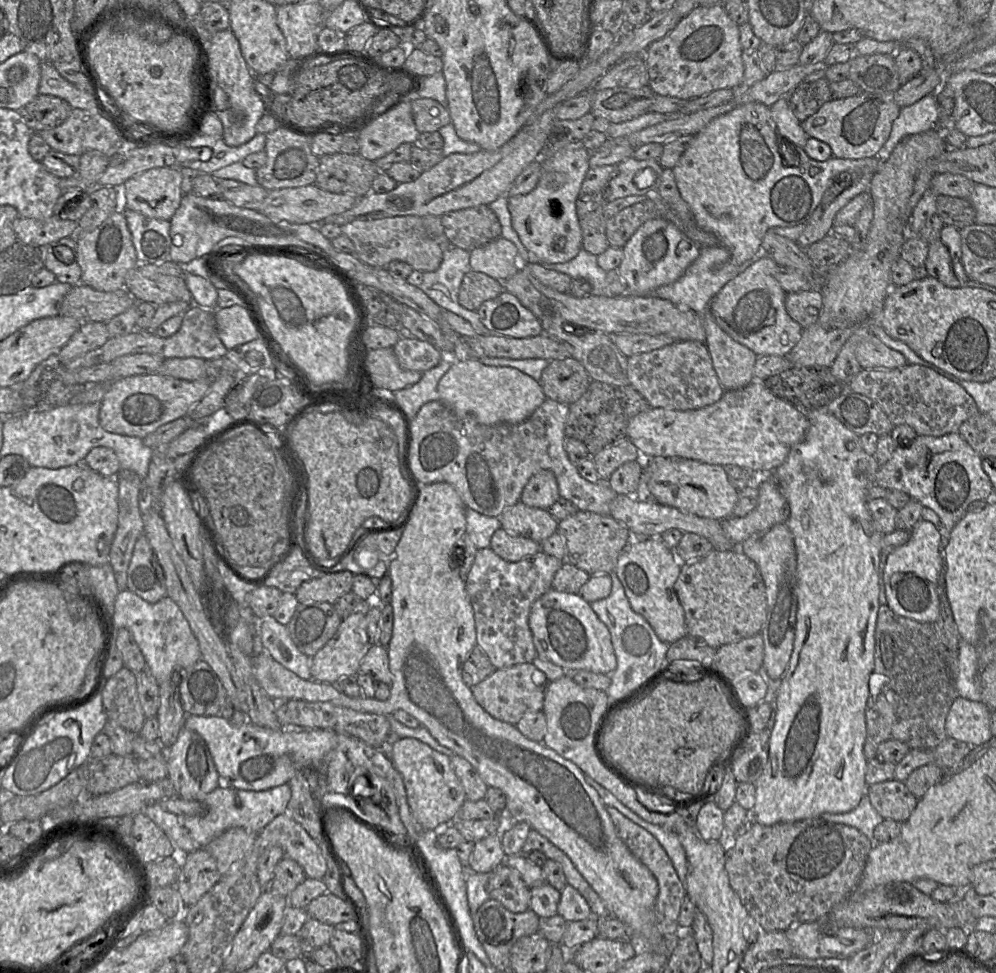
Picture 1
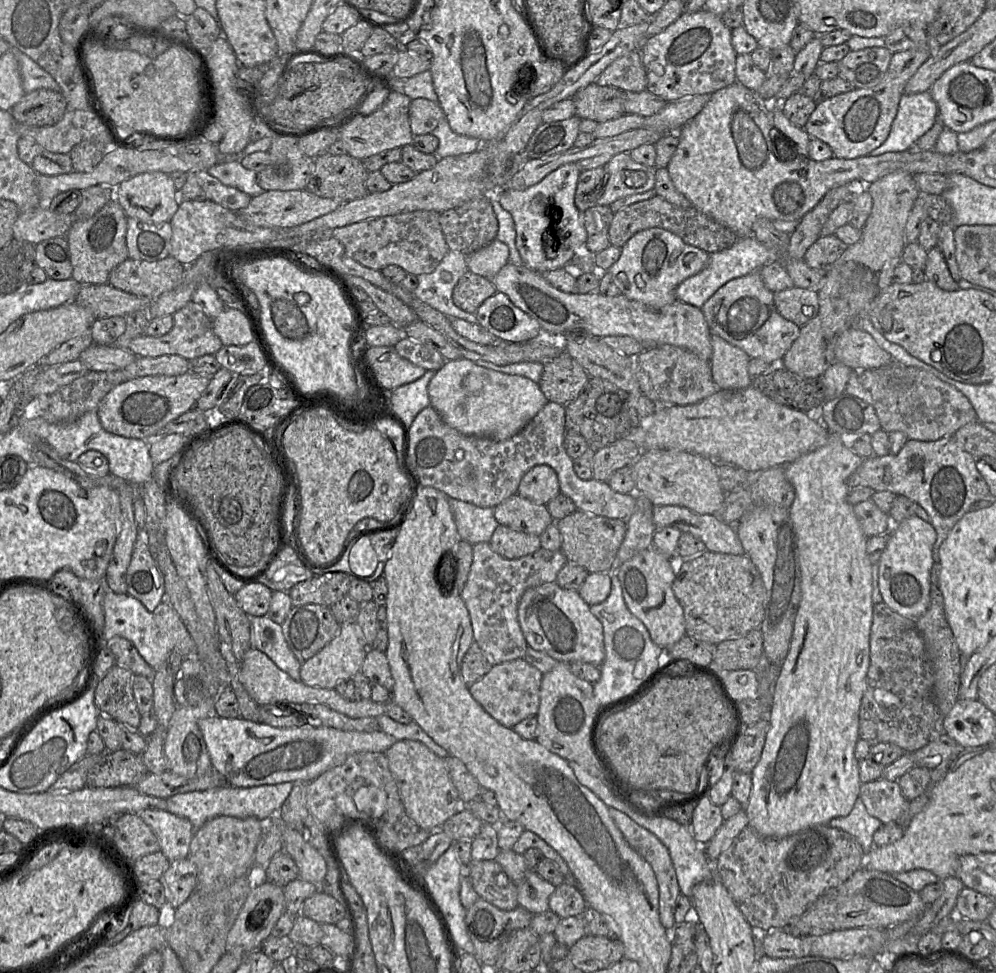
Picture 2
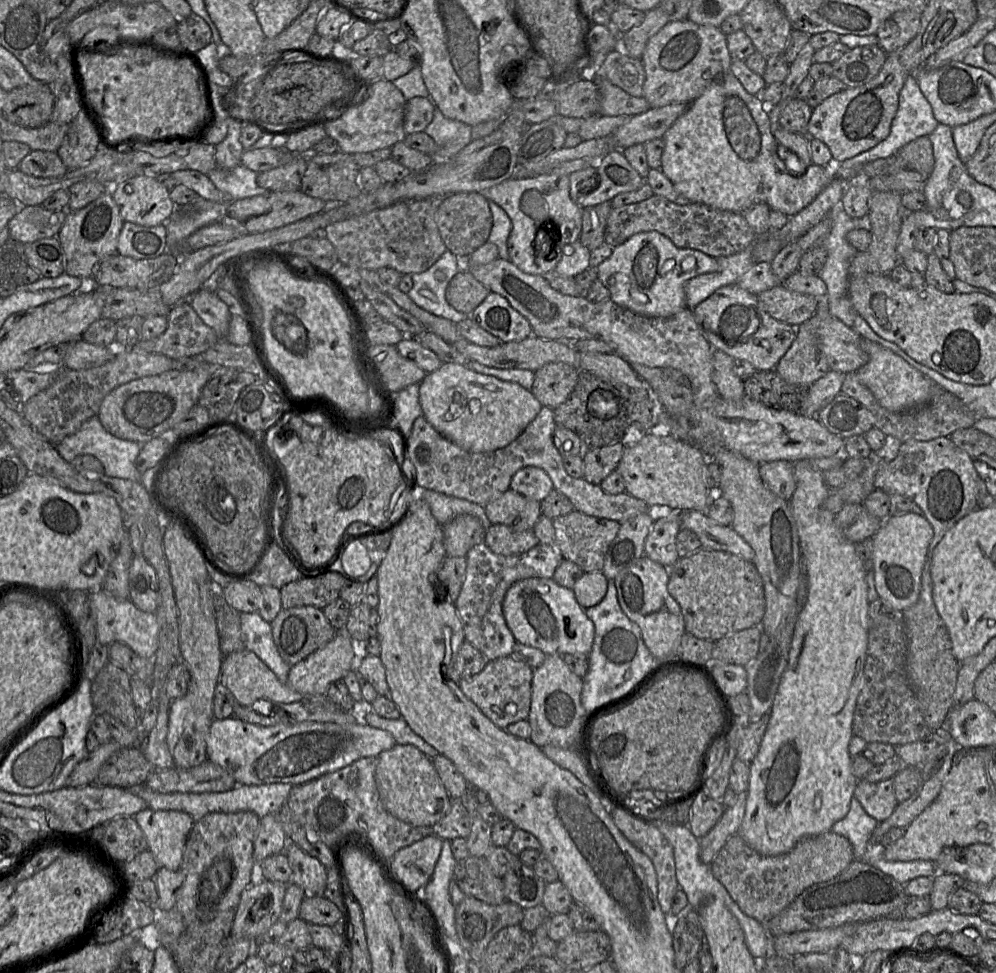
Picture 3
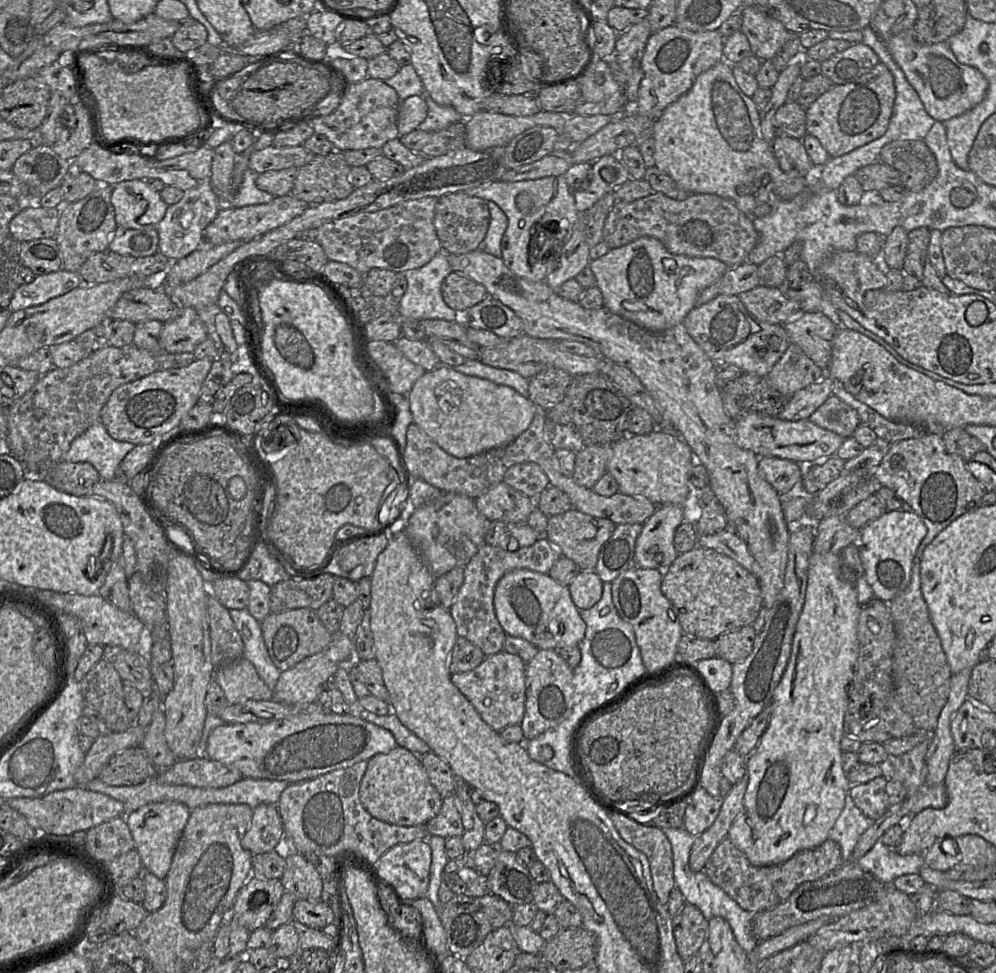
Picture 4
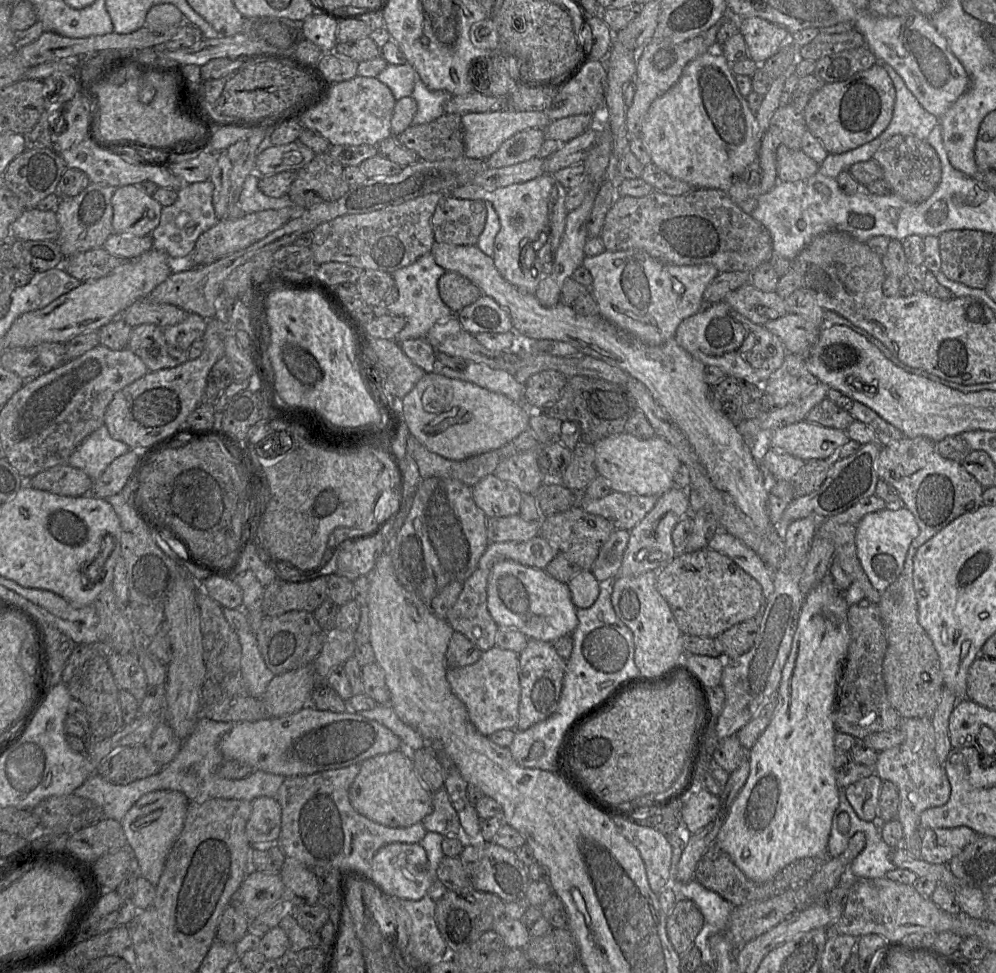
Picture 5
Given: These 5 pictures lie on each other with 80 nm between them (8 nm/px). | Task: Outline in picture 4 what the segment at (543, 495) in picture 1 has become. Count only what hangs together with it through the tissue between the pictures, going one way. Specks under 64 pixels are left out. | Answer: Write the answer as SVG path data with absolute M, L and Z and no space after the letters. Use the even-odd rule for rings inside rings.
M534 462L512 465L506 470L503 482L530 499L536 499L549 486L548 477L541 467Z

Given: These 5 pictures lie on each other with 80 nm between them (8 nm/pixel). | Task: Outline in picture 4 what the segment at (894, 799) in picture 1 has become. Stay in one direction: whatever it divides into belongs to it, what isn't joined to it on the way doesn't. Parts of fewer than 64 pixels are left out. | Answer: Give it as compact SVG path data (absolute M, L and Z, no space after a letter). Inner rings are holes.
M878 776L866 783L852 784L848 794L865 816L877 820L889 809L886 783L884 776Z

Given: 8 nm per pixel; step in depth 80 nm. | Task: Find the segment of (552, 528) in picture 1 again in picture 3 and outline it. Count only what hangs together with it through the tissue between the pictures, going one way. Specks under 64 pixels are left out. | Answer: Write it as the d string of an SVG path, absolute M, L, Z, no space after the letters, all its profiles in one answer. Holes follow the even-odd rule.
M511 489L485 504L484 510L492 524L506 525L515 531L533 530L542 515L540 502Z

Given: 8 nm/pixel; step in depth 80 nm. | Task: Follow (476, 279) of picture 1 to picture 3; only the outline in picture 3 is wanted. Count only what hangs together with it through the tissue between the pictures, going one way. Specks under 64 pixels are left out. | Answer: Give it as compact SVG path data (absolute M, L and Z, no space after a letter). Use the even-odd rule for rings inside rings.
M463 268L449 281L445 290L447 303L455 310L469 315L490 291Z

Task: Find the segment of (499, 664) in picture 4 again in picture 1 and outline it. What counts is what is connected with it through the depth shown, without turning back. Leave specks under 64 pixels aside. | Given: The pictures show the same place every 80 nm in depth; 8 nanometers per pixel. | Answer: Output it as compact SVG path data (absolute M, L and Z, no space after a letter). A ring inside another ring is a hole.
M522 663L495 671L479 684L470 687L477 703L492 717L516 725L526 713L542 711L549 680L532 663Z

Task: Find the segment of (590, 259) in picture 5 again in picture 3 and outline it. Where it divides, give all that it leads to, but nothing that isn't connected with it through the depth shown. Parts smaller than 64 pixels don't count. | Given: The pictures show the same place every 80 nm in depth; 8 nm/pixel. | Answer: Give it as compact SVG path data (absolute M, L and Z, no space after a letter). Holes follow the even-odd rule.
M655 231L632 235L596 267L598 279L610 292L610 300L650 317L669 317L687 307L684 284L717 269L716 258L698 250L678 248L669 238Z

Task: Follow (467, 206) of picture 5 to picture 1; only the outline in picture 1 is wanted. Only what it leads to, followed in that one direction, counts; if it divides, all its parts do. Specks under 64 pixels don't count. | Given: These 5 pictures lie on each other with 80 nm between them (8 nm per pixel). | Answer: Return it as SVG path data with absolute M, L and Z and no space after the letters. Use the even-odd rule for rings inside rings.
M489 205L448 212L440 220L450 244L469 252L501 237L501 224Z

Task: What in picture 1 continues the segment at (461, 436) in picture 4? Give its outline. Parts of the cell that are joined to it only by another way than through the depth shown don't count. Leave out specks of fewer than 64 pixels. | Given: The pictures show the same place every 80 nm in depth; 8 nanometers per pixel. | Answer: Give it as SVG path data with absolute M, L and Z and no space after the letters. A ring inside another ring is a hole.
M475 359L454 363L437 386L439 400L458 416L470 416L484 425L525 421L545 401L540 383L512 367L482 364Z

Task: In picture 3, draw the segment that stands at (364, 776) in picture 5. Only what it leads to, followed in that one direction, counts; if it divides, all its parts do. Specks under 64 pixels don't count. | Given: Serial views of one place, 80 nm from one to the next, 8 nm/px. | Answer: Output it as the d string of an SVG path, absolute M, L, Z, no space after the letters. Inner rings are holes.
M395 744L390 750L380 753L375 782L384 809L410 825L432 827L451 809L452 798L441 782L432 759L414 745Z

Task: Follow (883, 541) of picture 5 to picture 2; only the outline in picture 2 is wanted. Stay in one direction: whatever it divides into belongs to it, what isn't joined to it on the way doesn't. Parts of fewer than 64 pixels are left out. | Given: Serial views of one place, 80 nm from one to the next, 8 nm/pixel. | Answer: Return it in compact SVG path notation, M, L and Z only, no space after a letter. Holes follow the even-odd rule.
M913 515L894 524L878 561L878 587L885 602L893 611L908 618L923 615L930 601L930 572L933 566L932 548L936 531L931 523Z

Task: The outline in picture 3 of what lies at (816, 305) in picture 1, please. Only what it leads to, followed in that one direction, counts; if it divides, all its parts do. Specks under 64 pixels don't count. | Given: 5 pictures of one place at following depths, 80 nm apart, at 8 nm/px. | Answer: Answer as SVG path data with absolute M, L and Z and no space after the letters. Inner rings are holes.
M783 285L763 291L757 298L772 318L794 327L809 320L816 311L814 297L791 291Z

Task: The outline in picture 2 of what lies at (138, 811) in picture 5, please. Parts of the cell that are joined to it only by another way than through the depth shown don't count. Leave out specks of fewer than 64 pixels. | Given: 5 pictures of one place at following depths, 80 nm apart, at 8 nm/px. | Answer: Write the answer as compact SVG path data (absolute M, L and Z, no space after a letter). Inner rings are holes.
M147 809L139 812L138 815L156 835L160 852L169 861L188 857L195 832L188 819L171 814L167 810Z

